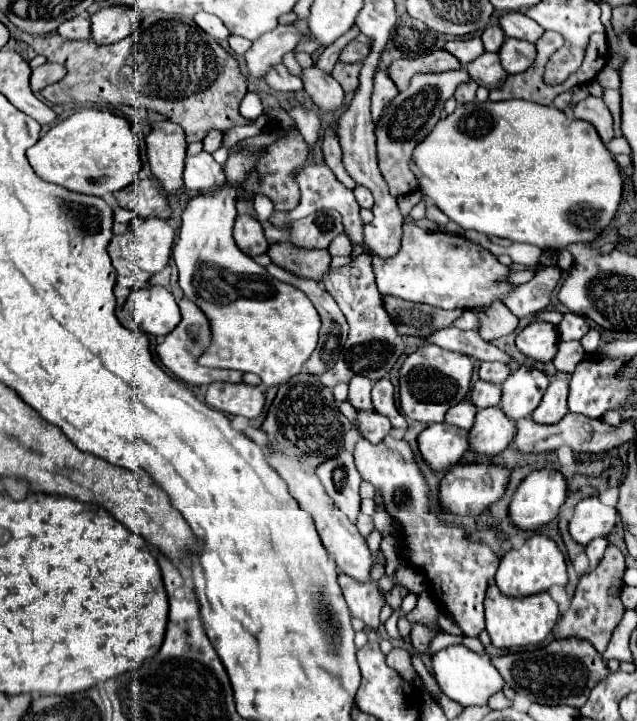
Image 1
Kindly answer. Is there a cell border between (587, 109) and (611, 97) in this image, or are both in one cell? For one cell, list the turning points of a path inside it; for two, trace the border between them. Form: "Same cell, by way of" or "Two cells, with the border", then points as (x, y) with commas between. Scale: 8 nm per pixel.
Two cells, with the border (603, 97), (603, 101), (606, 103), (608, 110), (610, 110), (613, 116), (613, 127), (615, 128), (615, 137)

